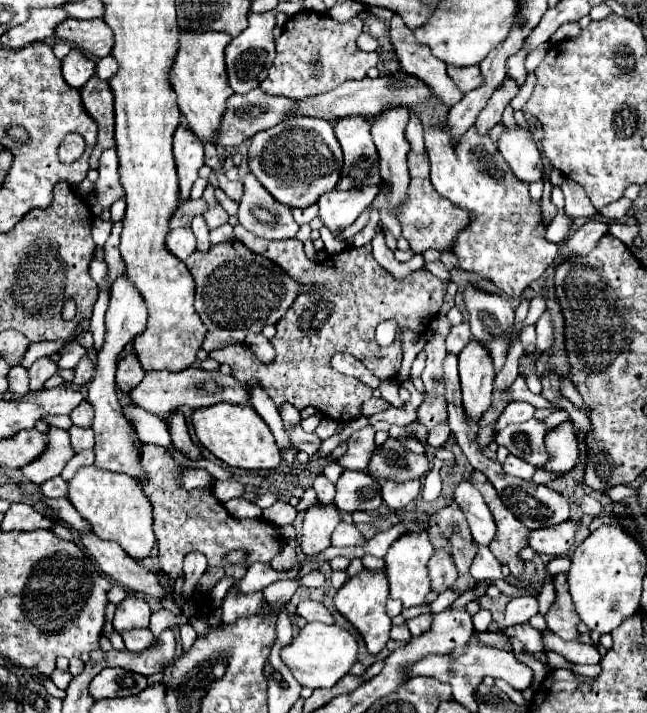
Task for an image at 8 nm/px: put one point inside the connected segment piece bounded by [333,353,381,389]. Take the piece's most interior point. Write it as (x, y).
(347, 364)

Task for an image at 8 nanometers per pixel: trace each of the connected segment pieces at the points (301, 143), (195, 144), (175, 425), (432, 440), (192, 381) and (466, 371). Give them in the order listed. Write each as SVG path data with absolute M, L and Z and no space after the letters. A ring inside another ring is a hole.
M297 117L297 121L285 121L271 129L257 133L249 145L249 171L259 183L287 207L309 207L323 193L337 185L339 169L343 165L343 153L335 139L333 125L317 117ZM287 147L291 149L285 155Z
M179 125L173 137L173 155L179 173L181 199L185 201L189 197L191 185L197 179L197 171L203 167L203 143L199 143L189 129Z
M171 413L165 423L167 423L169 435L171 435L173 447L175 447L183 457L187 457L187 459L191 459L191 461L203 459L201 451L197 449L197 445L191 441L191 437L189 437L189 433L187 433L187 423L185 423L183 413Z
M439 425L439 427L435 427L435 429L429 431L429 435L427 435L427 445L431 445L431 447L441 447L441 445L447 441L449 433L451 433L449 425Z
M189 367L181 373L149 373L135 389L129 391L129 399L133 405L155 415L175 411L177 407L211 407L223 401L229 405L251 405L247 389L239 381L235 381L235 377L225 375L221 371L205 371L201 367Z
M471 339L459 353L459 377L463 391L463 407L469 421L479 421L491 405L495 367L489 351Z

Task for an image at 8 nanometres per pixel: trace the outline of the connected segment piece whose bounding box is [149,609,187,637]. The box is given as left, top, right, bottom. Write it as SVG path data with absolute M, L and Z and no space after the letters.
M161 609L161 611L157 611L157 613L151 615L149 631L151 631L155 637L159 637L165 629L173 629L173 627L177 627L177 625L183 625L185 621L187 621L185 615L175 615L175 613L167 611L167 609Z

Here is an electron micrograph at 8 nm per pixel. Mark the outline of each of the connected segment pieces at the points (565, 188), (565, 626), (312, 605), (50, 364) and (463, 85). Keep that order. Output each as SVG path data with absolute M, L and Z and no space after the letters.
M566 178L561 189L565 193L565 213L569 217L587 217L589 219L597 213L589 201L585 189L579 183Z
M563 573L555 575L553 585L555 585L557 599L545 613L547 627L565 641L577 641L579 639L579 631L577 631L579 615L575 611L575 605L571 603L571 595L567 589L567 577Z
M311 599L301 601L297 605L297 613L307 621L319 621L319 623L327 623L327 625L335 623L335 617L329 613L329 609L323 603L317 603Z
M47 355L41 357L41 359L37 359L37 361L29 367L29 375L31 375L29 387L31 387L33 391L43 389L45 381L47 381L49 377L53 377L55 373L57 373L57 363L55 363L55 361L51 361Z
M447 65L447 75L463 93L479 87L483 81L479 67L451 67L451 65Z

